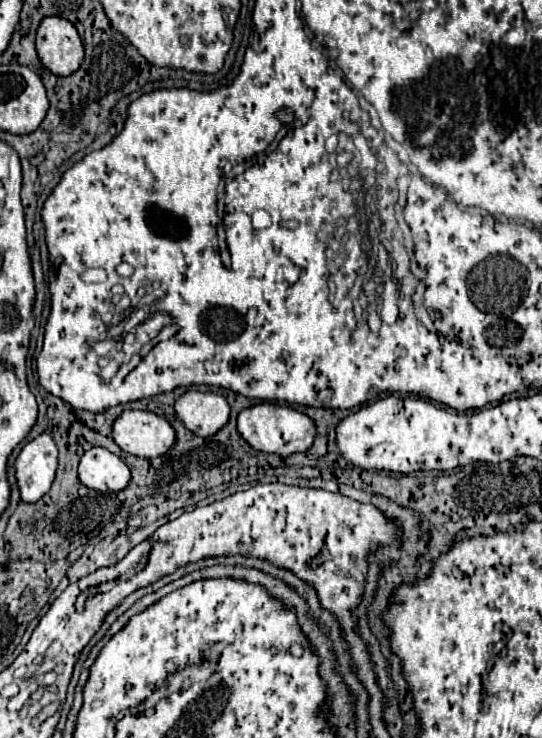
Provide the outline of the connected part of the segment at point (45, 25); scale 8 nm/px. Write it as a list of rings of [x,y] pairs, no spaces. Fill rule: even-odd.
[[[44,18],[36,30],[36,52],[40,62],[56,76],[70,76],[84,60],[84,46],[72,22],[66,18]]]

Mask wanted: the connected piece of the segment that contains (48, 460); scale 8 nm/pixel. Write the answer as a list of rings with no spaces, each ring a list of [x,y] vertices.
[[[48,432],[30,440],[16,458],[16,480],[24,502],[38,502],[52,486],[58,450]]]

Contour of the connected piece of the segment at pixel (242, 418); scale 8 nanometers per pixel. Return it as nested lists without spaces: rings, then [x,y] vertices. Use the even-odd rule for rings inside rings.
[[[262,402],[262,404],[256,404],[256,406],[250,406],[250,408],[242,410],[238,414],[236,428],[238,428],[240,436],[254,450],[268,452],[268,454],[278,454],[282,458],[286,458],[294,452],[306,452],[312,446],[314,436],[316,436],[314,422],[306,414],[302,414],[302,412],[298,412],[290,406],[276,406],[272,402]]]

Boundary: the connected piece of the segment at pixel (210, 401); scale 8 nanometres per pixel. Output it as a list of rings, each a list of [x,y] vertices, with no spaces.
[[[190,390],[182,394],[176,404],[176,418],[194,434],[208,438],[216,434],[230,416],[230,406],[224,396],[216,392],[196,392]]]

